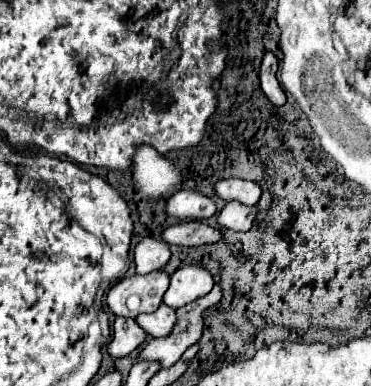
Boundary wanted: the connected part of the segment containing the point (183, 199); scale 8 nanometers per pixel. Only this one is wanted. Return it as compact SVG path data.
M182 189L166 201L164 211L166 211L166 215L182 219L182 221L198 221L198 219L212 217L216 213L216 205L210 197L206 197L198 191Z

